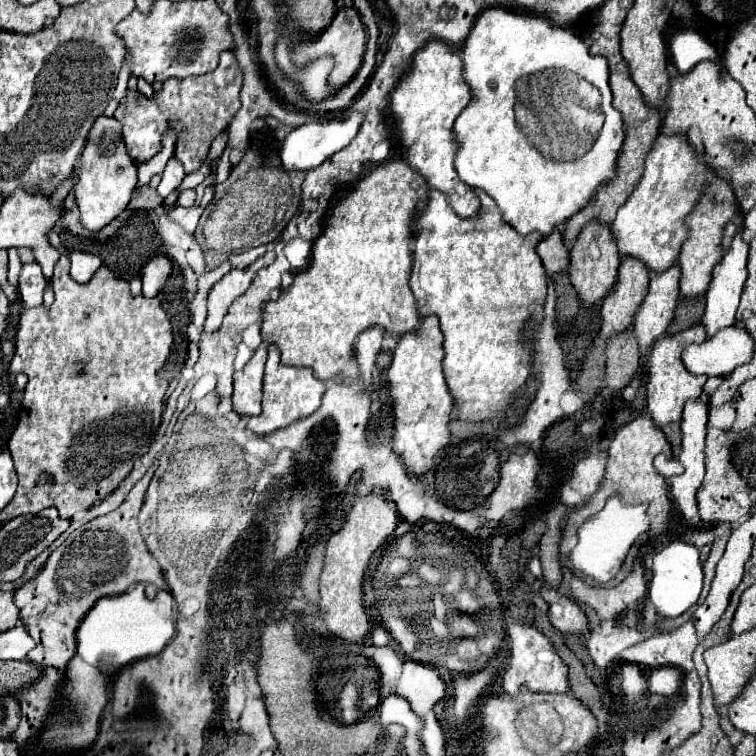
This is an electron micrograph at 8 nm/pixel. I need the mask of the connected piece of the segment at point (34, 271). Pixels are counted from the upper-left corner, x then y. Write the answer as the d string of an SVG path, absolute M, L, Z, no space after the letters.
M37 262L23 264L21 276L19 276L19 294L23 300L23 306L39 306L43 302L43 288L45 288L45 276L41 272L41 266Z

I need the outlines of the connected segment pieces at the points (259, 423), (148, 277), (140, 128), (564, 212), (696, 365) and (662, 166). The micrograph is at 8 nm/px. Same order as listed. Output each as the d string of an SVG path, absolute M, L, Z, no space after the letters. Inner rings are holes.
M273 344L269 346L267 364L265 364L265 378L263 378L263 400L261 400L261 414L247 416L247 428L255 434L271 434L289 426L291 422L313 414L321 406L321 396L325 392L325 382L315 378L311 368L297 368L285 366L279 362L279 348Z
M164 254L149 256L141 269L142 294L145 298L153 298L160 292L171 275L173 262Z
M231 50L221 52L219 66L213 72L189 76L189 78L171 78L163 84L153 98L145 98L143 94L127 92L115 110L115 118L121 124L121 134L127 144L127 152L135 162L145 162L153 158L163 148L165 132L175 132L175 152L173 158L179 160L187 174L201 168L209 158L211 142L223 134L233 122L235 114L241 108L239 92L243 84L243 74L235 62Z
M491 6L477 14L465 38L461 58L473 100L453 126L459 142L455 170L465 184L485 190L519 234L537 230L547 236L557 224L581 210L597 186L611 178L615 170L625 128L621 114L611 104L607 60L593 56L589 46L571 28L555 26L543 14L511 10L507 6ZM543 70L579 74L583 82L591 82L603 94L603 114L607 116L599 122L599 138L557 140L545 138L541 132L527 134L527 130L517 126L515 82L527 78L527 74L543 74Z
M737 324L719 330L701 344L687 344L683 348L683 364L693 374L723 376L737 366L747 364L753 356L753 338Z
M659 130L647 158L645 172L639 178L633 194L619 208L611 224L617 236L617 248L623 256L643 260L651 270L667 270L679 258L681 244L687 238L687 214L697 204L703 184L707 182L709 168L703 164L695 146L683 134L665 134Z

